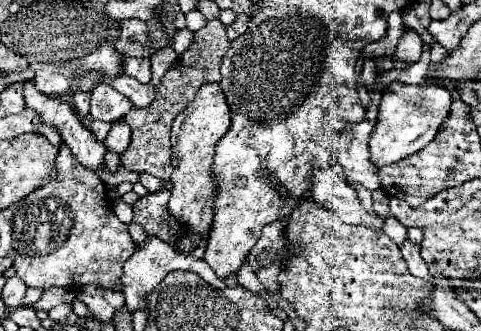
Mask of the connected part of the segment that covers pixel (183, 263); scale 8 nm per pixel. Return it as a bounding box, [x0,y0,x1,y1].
[120,237,226,313]

